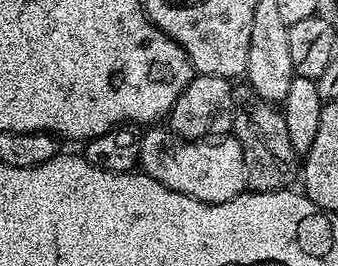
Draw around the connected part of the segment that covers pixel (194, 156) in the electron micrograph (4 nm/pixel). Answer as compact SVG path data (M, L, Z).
M149 128L146 134L140 135L141 160L140 169L150 174L159 184L171 188L175 192L183 192L183 196L191 196L200 202L232 202L234 198L246 193L245 161L243 148L239 140L232 136L222 136L216 140L186 140L177 137L168 128Z

